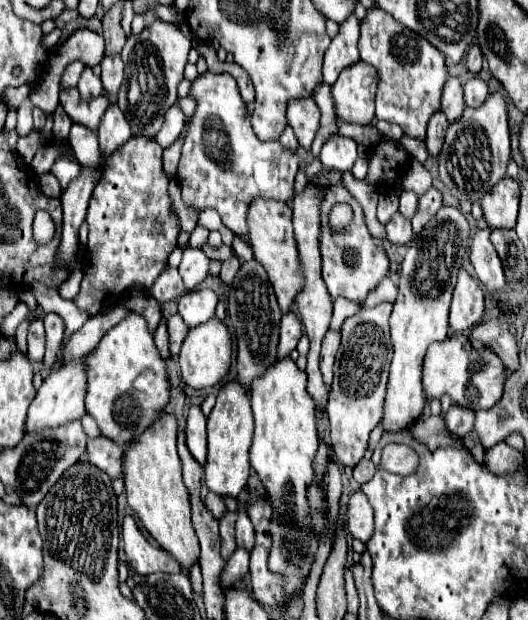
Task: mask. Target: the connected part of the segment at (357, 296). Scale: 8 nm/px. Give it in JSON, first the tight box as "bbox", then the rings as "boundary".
{"bbox":[319,184,389,302],"boundary":[[[335,184],[335,186],[329,186],[321,198],[321,210],[331,210],[333,204],[337,202],[345,202],[353,208],[353,222],[351,226],[347,228],[349,232],[345,234],[337,234],[333,236],[329,230],[327,230],[327,218],[323,218],[323,230],[319,232],[319,250],[321,250],[321,260],[323,260],[323,280],[325,280],[325,286],[331,294],[331,298],[335,300],[337,296],[343,296],[347,300],[353,300],[353,302],[363,302],[367,292],[373,290],[381,278],[387,274],[389,270],[389,258],[385,254],[383,248],[379,248],[373,240],[373,236],[369,234],[367,230],[367,224],[365,224],[365,216],[363,216],[363,208],[359,206],[359,202],[349,194],[349,190],[345,190],[341,184]]]}

